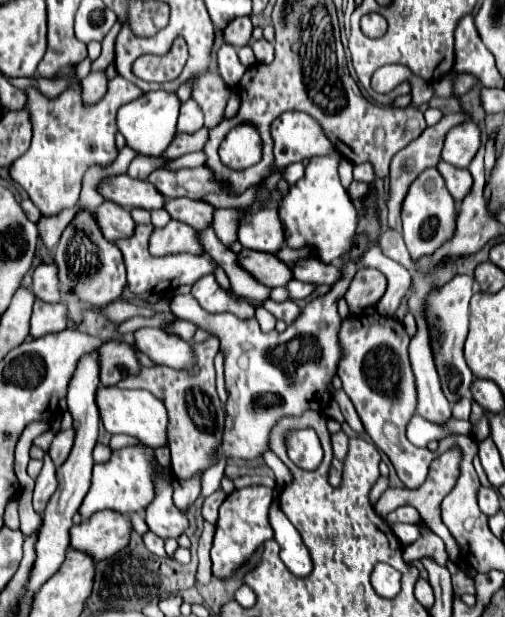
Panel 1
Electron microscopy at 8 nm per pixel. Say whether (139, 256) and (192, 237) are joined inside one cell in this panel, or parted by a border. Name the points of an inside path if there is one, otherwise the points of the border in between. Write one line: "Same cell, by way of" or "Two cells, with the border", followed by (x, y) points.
Two cells, with the border (155, 228), (149, 237), (149, 251), (153, 256), (182, 254), (182, 252), (195, 255), (205, 253)

